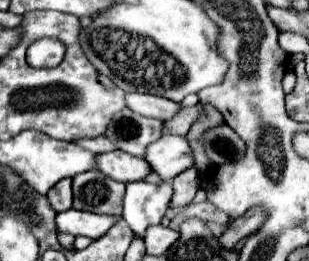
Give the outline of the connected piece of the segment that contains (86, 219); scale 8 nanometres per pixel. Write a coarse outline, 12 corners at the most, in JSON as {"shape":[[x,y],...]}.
{"shape":[[70,208],[56,214],[58,232],[96,240],[116,216]]}

